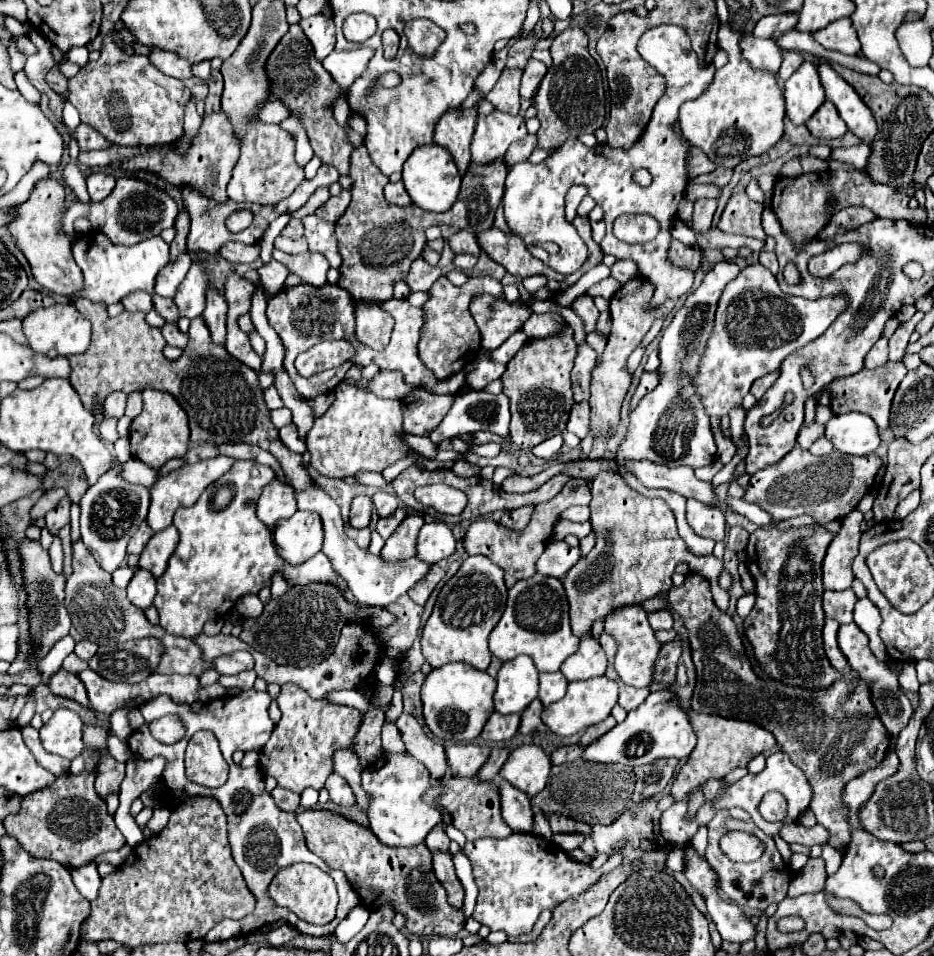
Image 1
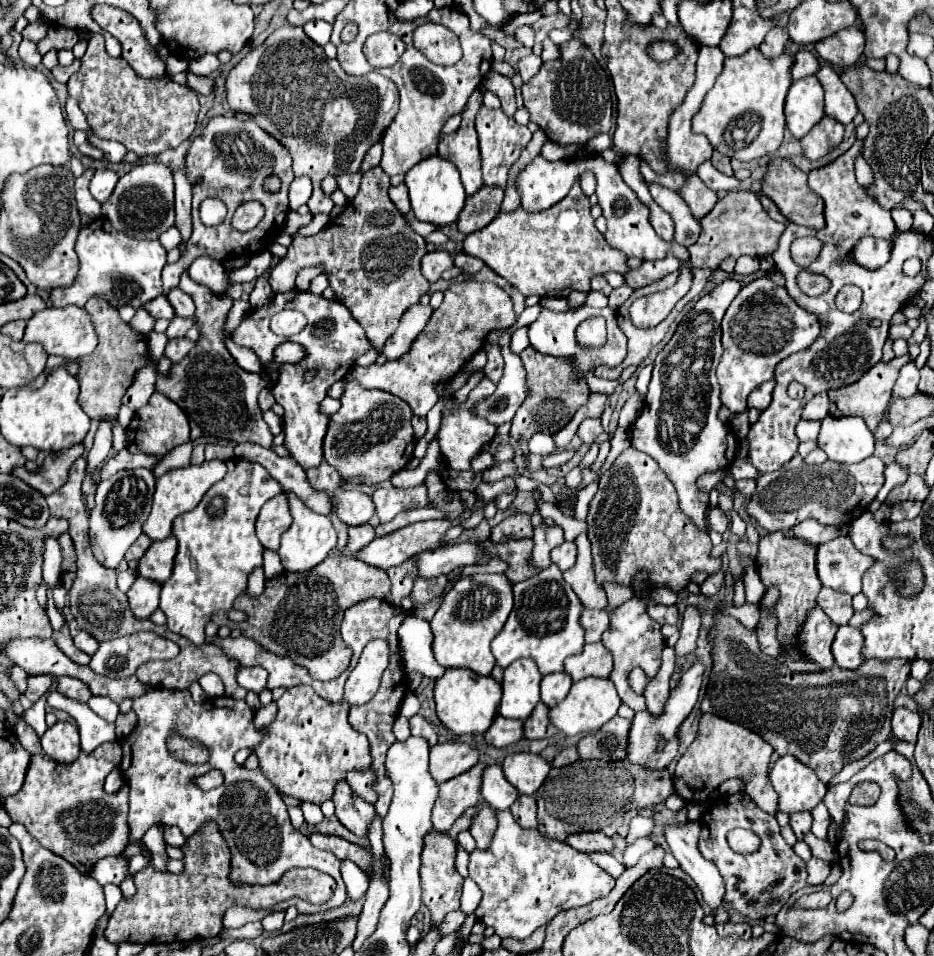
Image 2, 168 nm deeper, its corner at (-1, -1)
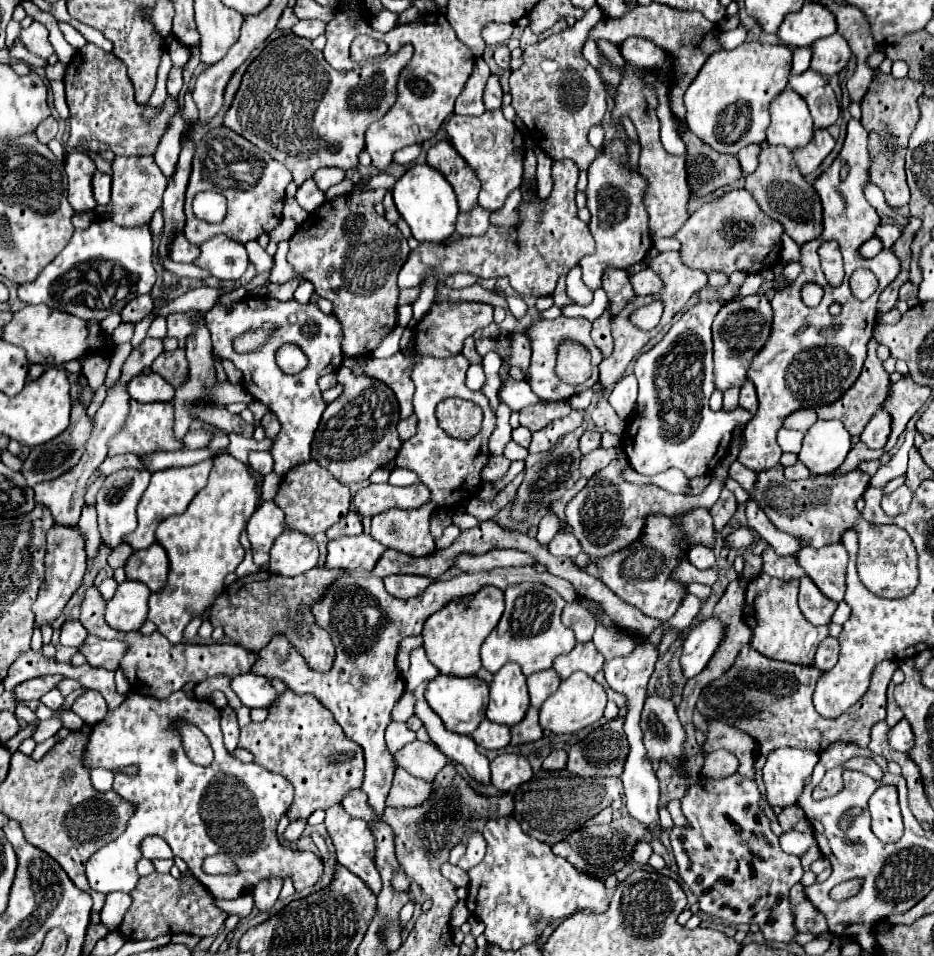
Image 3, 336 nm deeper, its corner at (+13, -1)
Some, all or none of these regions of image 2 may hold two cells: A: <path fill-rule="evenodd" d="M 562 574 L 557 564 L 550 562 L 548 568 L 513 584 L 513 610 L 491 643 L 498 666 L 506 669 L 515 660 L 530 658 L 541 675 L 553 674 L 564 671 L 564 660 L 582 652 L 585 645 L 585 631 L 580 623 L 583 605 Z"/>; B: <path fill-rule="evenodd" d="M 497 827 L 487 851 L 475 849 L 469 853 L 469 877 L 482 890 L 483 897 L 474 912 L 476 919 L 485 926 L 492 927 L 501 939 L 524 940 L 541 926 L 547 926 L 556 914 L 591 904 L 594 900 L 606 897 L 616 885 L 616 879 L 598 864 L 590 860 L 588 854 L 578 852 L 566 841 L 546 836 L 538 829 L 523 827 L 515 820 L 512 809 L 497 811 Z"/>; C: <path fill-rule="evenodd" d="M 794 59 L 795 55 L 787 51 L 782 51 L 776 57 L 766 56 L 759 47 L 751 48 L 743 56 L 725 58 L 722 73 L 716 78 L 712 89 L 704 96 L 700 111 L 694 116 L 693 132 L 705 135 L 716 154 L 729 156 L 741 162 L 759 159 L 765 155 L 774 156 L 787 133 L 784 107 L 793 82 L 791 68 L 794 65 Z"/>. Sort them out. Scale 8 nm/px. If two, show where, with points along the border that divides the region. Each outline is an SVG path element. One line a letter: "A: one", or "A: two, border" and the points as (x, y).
A: one
B: one
C: one

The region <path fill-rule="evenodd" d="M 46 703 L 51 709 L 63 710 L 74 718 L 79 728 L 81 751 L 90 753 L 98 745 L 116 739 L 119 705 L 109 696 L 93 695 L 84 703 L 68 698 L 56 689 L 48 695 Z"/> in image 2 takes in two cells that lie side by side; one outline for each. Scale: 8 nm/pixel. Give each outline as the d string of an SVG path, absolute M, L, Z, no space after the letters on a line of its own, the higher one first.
M58 689L48 695L46 703L51 709L63 710L74 718L79 728L81 751L90 753L98 745L116 739L116 723L106 723L87 703L68 698Z
M93 695L89 697L88 707L98 714L106 723L115 723L119 713L119 705L114 703L109 696Z

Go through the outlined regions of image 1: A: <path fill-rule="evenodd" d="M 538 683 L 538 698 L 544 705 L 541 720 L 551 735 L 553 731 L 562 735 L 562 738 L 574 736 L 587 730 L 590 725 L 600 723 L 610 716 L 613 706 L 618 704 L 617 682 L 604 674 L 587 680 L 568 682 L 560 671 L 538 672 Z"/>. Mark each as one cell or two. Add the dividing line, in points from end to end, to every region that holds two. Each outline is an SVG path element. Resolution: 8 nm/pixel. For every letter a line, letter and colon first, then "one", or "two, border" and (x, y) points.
A: two, border (568, 682), (564, 694), (557, 700), (544, 706)

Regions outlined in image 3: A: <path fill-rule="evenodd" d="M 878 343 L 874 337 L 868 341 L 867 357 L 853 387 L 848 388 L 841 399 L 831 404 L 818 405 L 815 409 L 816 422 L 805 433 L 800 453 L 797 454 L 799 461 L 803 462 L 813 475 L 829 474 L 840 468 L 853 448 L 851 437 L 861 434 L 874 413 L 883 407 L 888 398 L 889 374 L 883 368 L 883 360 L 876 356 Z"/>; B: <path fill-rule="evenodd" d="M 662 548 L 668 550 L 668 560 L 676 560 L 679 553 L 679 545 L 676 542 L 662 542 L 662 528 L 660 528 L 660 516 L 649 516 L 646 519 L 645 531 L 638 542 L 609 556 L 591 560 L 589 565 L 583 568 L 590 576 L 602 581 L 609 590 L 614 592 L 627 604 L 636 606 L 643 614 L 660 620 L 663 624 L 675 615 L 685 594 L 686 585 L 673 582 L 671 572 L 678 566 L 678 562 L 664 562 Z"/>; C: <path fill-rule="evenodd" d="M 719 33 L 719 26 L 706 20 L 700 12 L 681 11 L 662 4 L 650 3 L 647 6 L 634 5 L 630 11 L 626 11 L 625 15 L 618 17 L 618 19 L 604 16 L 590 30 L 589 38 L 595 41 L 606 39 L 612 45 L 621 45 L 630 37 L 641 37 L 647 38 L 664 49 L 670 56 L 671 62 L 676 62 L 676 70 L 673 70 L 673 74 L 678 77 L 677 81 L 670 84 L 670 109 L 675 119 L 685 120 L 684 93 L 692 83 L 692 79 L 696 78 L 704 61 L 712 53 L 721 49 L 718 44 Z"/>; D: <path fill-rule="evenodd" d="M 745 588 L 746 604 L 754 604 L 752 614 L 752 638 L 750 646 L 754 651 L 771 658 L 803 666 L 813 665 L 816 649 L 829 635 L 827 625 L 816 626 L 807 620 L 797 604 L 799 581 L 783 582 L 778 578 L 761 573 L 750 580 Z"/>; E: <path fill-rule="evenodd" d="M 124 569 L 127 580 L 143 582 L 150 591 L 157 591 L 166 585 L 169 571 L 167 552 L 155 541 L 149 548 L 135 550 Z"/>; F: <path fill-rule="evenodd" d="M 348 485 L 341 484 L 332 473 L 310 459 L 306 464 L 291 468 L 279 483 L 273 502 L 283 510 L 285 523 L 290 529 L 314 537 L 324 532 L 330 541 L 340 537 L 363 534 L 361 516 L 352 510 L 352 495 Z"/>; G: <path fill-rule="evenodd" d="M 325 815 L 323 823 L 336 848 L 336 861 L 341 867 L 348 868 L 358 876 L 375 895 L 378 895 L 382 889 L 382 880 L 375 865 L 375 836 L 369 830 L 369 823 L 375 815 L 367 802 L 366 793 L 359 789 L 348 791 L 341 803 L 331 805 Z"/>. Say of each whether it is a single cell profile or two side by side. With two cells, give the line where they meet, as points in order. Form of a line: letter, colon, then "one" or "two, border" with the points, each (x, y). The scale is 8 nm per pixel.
A: two, border (817, 419), (835, 418), (851, 436)
B: one
C: one
D: one
E: one
F: two, border (351, 510), (337, 522), (324, 532)
G: two, border (341, 803), (341, 806), (350, 815), (364, 819), (368, 823)

